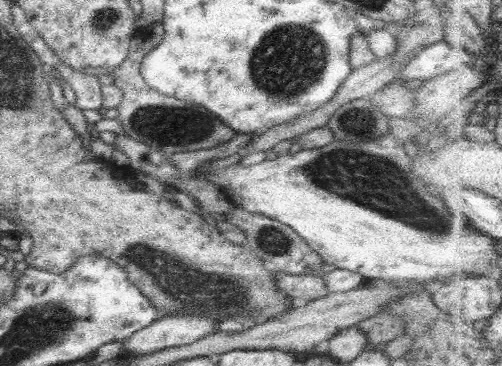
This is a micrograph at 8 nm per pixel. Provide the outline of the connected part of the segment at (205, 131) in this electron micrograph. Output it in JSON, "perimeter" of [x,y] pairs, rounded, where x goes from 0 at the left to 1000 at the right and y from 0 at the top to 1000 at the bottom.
{"perimeter":[[[289,68],[273,82],[257,117],[249,158],[223,189],[225,232],[243,251],[243,270],[231,290],[237,331],[249,372],[273,383],[333,421],[416,407],[460,383],[468,366],[462,350],[448,344],[408,295],[384,290],[384,311],[376,295],[380,284],[365,284],[365,273],[345,273],[297,240],[281,213],[277,197],[279,164],[323,107],[323,71]]]}

